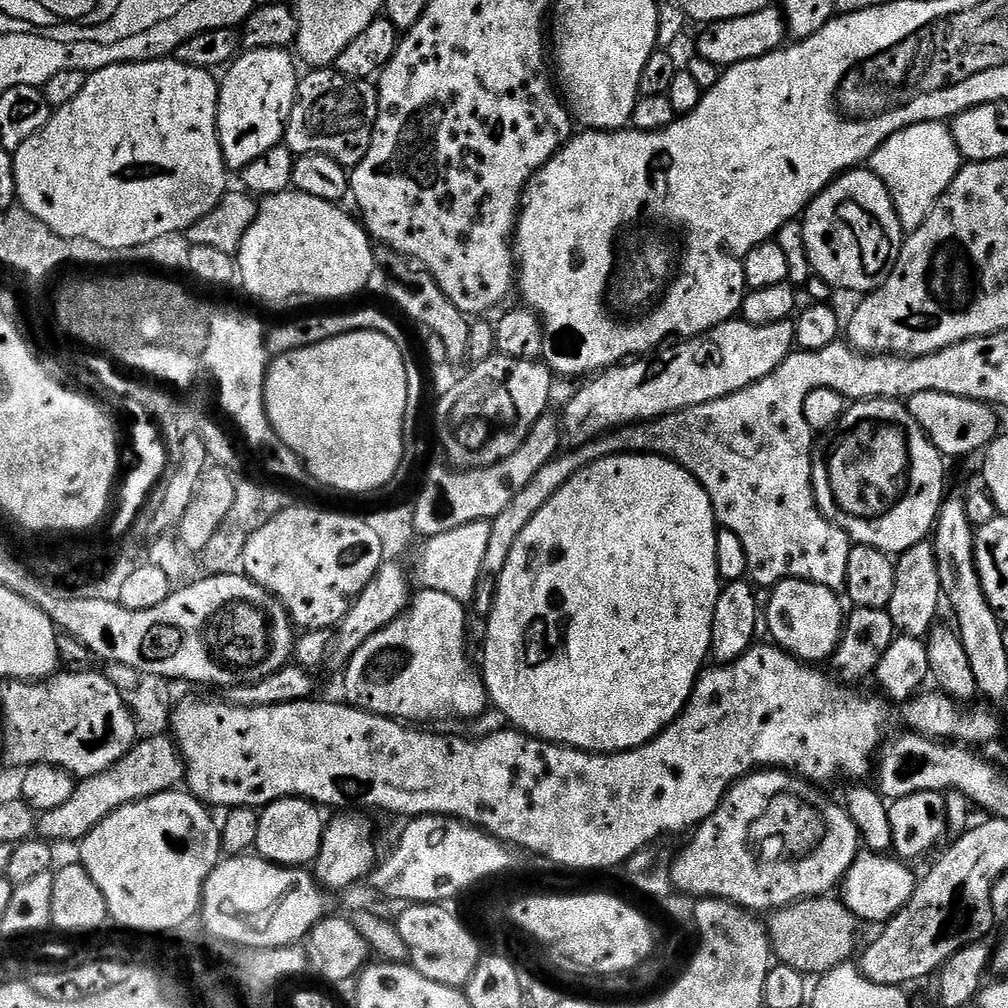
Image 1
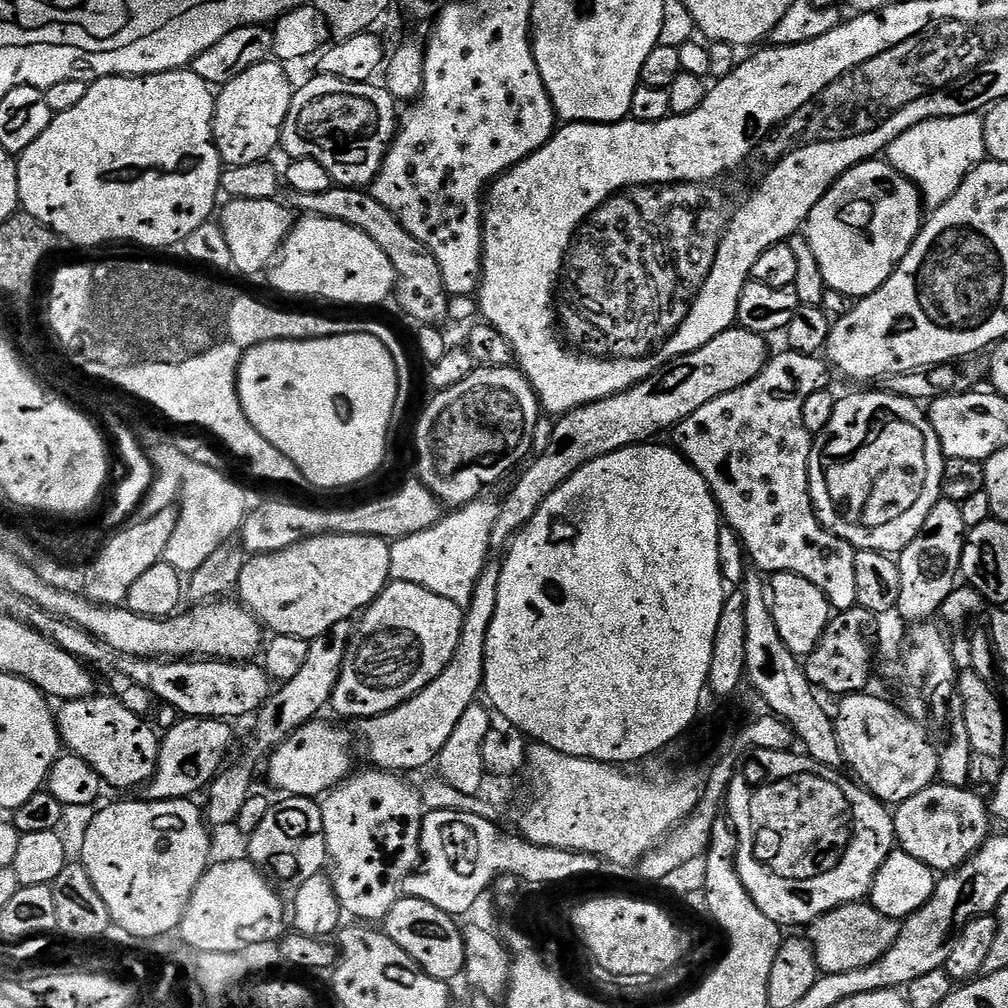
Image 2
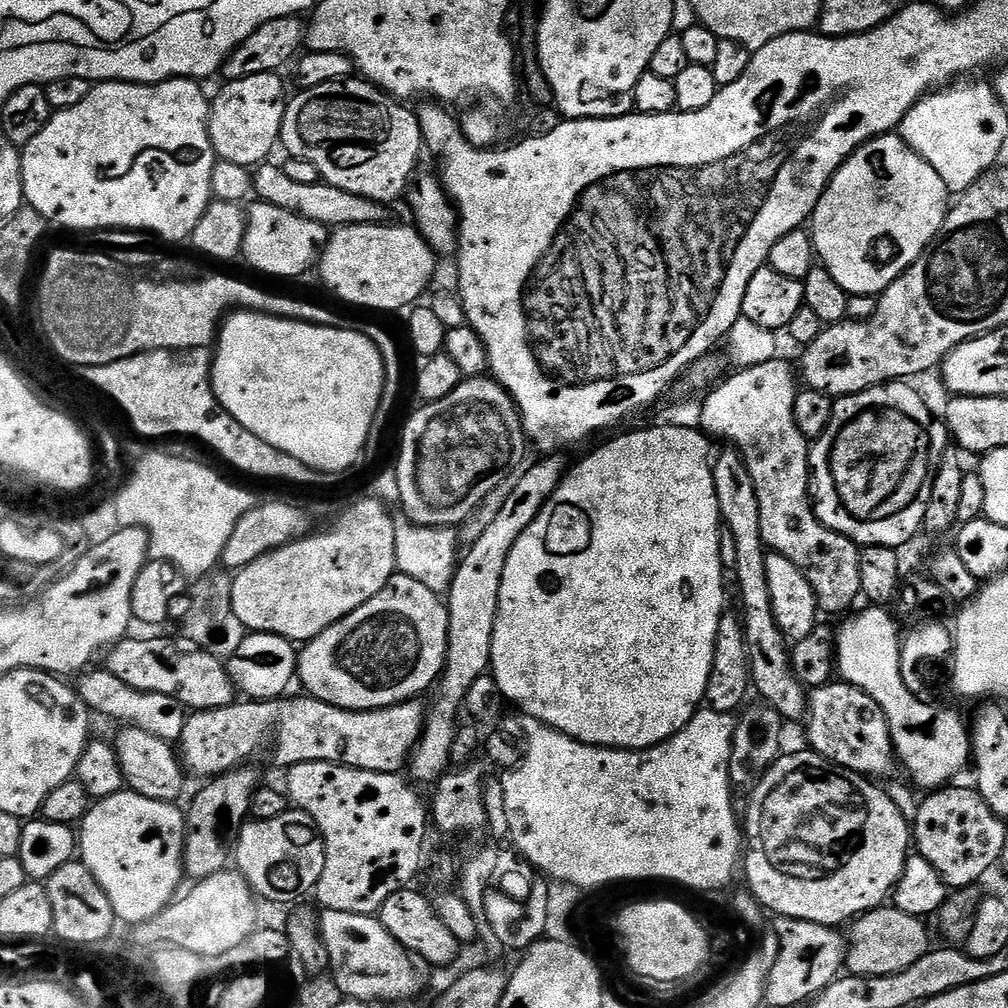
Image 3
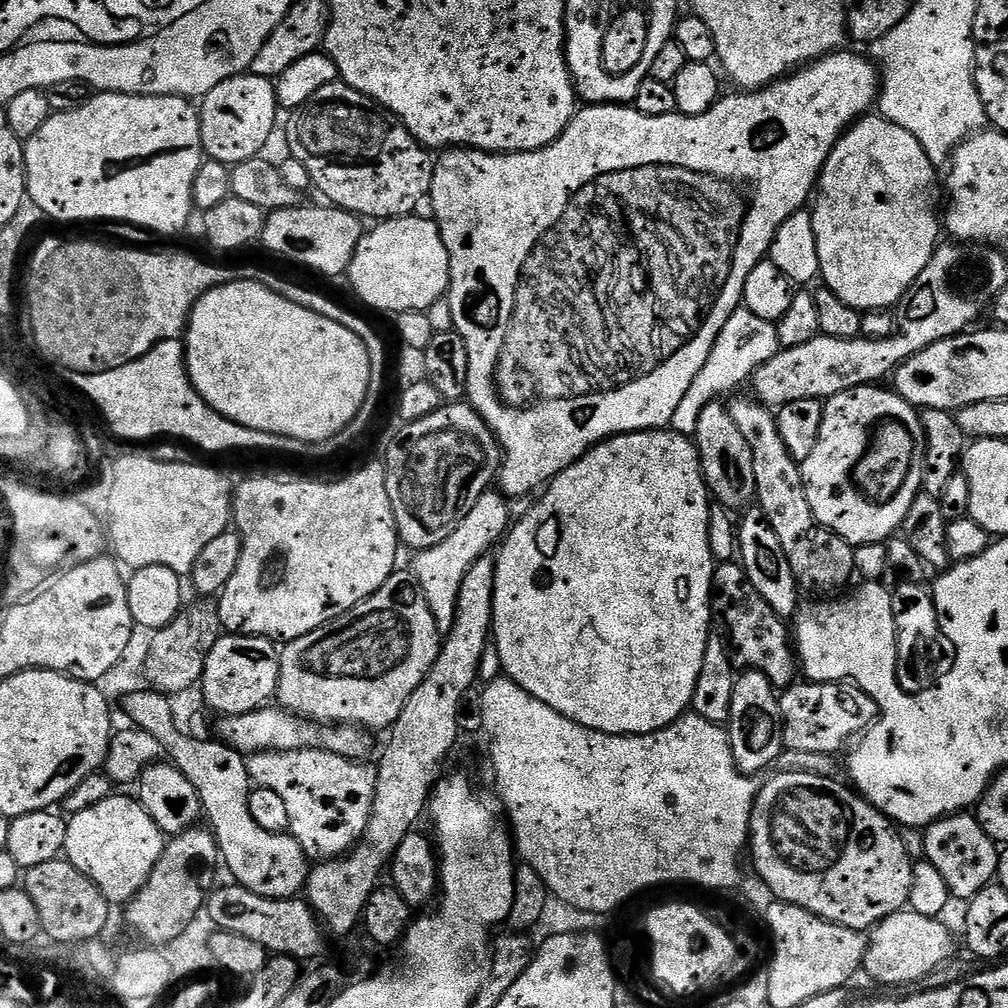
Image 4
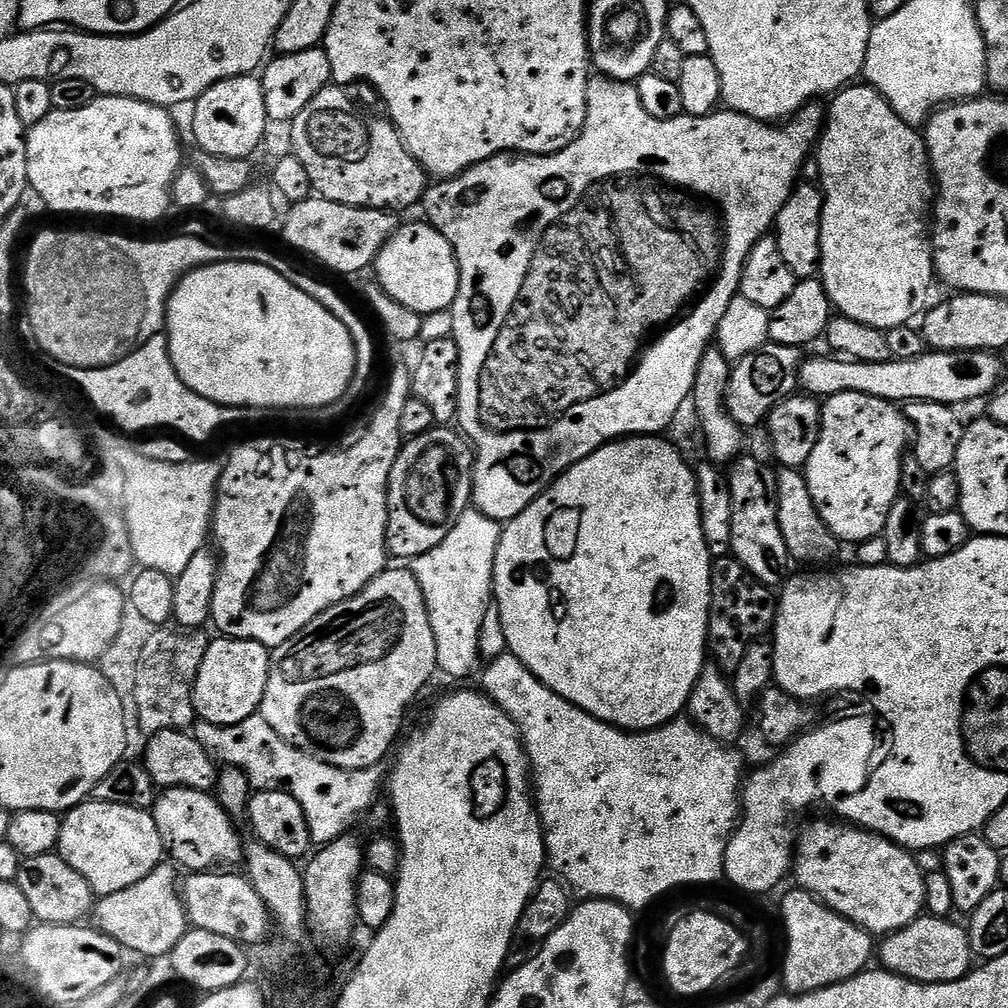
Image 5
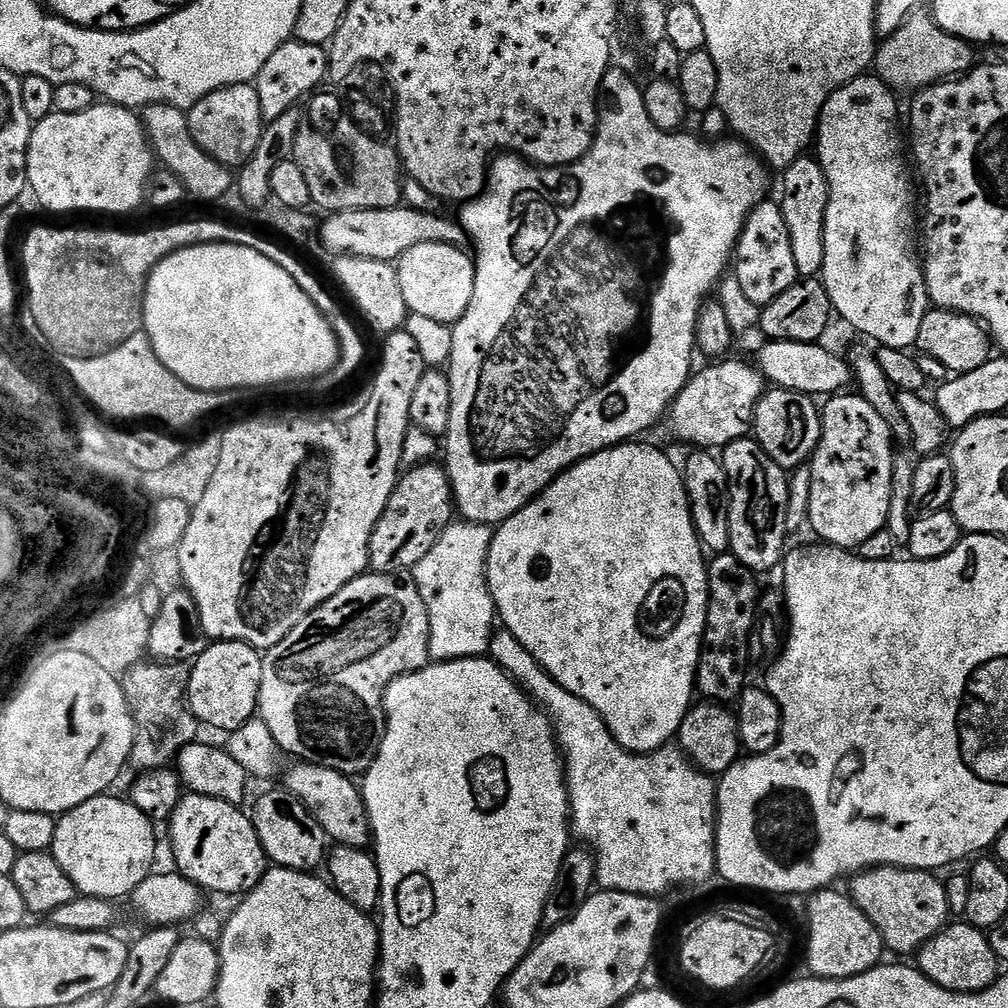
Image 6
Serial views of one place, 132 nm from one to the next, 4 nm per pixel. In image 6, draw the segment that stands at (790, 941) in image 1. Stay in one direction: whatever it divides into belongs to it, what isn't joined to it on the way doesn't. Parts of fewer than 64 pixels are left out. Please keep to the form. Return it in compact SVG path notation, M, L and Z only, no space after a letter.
M952 922L941 928L921 945L919 956L918 967L924 977L951 992L980 992L988 988L998 975L998 961L994 950L990 950L987 935L967 922Z

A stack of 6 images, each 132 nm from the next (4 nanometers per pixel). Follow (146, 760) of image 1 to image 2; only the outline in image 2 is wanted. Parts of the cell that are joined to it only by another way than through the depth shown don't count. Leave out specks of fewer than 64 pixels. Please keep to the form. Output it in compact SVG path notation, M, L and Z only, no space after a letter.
M199 716L177 719L176 723L163 733L160 753L156 759L156 772L146 785L147 799L187 800L195 797L195 792L203 793L216 779L225 763L224 755L232 744L232 728L231 723L202 720Z

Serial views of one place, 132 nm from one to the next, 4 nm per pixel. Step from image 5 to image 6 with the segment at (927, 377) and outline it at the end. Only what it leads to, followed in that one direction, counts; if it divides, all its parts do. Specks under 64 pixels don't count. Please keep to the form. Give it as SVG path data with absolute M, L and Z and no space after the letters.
M768 340L760 352L758 367L769 385L804 392L813 398L831 397L840 394L844 388L853 383L853 375L848 361L843 355L835 356L823 343L786 342L785 340Z

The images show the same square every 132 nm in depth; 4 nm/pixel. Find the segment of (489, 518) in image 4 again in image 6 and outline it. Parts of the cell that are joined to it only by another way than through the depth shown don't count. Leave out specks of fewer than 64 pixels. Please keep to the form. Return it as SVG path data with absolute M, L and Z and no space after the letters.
M453 522L438 542L434 542L430 554L416 564L414 579L430 618L428 655L433 661L488 656L498 620L496 604L488 589L488 551L492 545L492 533L493 529L486 524Z

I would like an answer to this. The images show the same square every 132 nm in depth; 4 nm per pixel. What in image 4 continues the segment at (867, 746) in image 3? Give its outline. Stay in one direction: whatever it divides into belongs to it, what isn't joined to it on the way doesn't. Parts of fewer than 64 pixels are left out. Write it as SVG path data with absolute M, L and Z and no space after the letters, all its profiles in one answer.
M797 682L792 687L783 689L779 702L781 722L784 724L783 747L787 750L802 750L806 754L831 756L839 753L839 748L847 740L855 741L857 737L867 732L878 719L876 700L873 696L866 695L863 688L857 688L851 682Z

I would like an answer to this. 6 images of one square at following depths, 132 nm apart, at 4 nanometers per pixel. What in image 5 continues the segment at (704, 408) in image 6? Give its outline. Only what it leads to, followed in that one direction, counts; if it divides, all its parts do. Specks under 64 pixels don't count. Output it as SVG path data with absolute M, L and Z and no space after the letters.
M771 342L764 343L756 352L735 361L728 383L728 413L745 430L751 430L755 424L763 425L773 408L797 391L801 363L801 349L787 348Z

